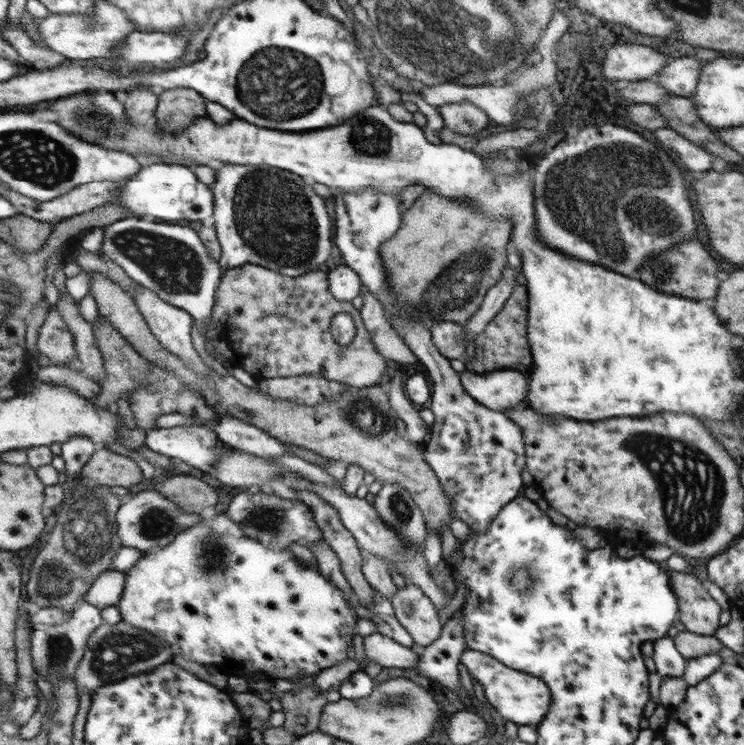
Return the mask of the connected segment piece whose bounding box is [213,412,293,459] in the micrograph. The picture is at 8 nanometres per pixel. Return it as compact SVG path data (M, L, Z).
M224 412L222 418L217 419L213 430L222 443L262 459L293 455L284 442L272 438L267 432L252 424L232 418L228 412Z

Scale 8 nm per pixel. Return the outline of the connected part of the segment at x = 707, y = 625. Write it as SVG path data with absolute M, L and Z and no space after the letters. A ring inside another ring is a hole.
M671 569L669 573L682 610L680 622L686 631L704 636L715 635L720 628L720 604L708 594L705 585L696 576Z

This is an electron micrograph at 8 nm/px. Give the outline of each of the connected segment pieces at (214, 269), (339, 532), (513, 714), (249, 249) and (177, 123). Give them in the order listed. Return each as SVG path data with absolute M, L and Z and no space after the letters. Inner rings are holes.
M137 217L120 220L114 224L114 240L106 238L104 252L108 252L113 261L120 265L134 281L156 292L170 304L186 309L191 316L206 328L205 335L210 334L210 324L214 315L215 295L220 284L220 265L206 253L195 230L178 224L160 224Z
M302 490L295 492L298 494L298 497L302 499L302 502L308 505L314 512L315 520L323 532L324 541L332 547L332 550L334 550L336 556L339 558L341 570L344 573L348 584L350 584L355 593L354 597L359 602L362 602L362 604L367 605L368 608L374 606L374 589L368 584L368 582L366 582L361 569L364 562L364 556L362 556L363 551L360 550L354 535L343 525L338 510L336 510L332 504L322 501L321 497L310 493L309 491Z
M467 649L464 651L462 663L470 672L471 678L479 682L484 689L484 696L488 704L507 721L515 725L537 726L550 713L551 690L539 677L510 668L488 653L477 650Z
M226 163L216 169L216 181L210 186L215 192L214 228L221 247L219 261L224 268L250 263L296 278L308 270L318 270L318 266L330 256L332 224L324 200L316 196L312 186L308 186L296 173L264 164Z
M192 88L165 89L160 93L157 122L162 130L176 134L206 116L204 97Z

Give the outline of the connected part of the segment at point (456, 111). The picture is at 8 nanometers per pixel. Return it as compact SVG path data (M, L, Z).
M466 100L458 104L446 104L439 107L439 110L444 127L458 134L477 135L493 126L486 113Z

